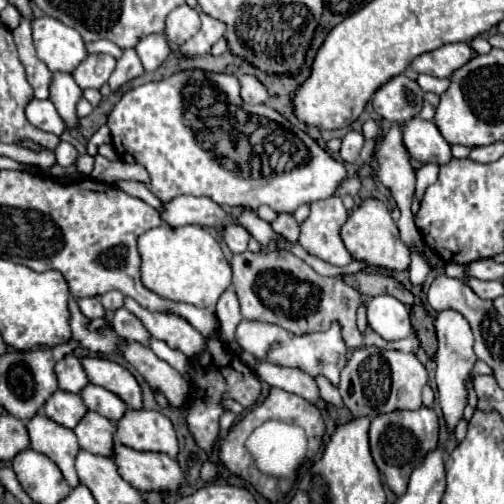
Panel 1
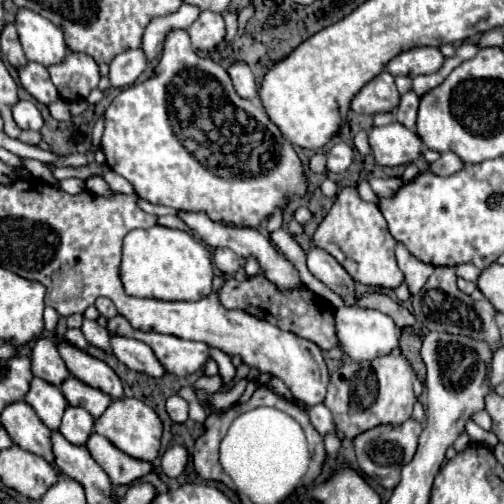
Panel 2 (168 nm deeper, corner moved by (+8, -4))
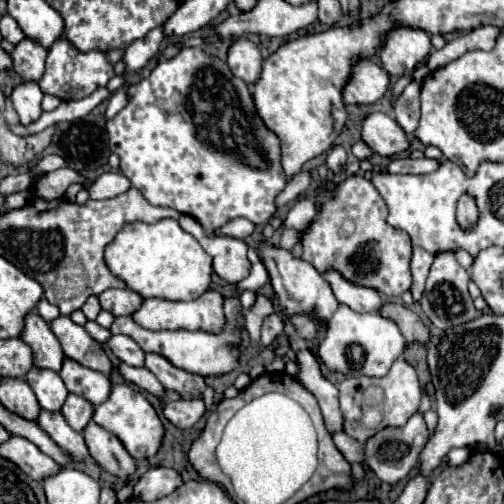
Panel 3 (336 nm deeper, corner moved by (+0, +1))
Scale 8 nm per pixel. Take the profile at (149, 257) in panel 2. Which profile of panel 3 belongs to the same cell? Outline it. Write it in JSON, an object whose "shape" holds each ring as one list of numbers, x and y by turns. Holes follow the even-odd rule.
{"shape":[[160,219,152,225,126,225,106,247,106,265,114,275,126,281,128,289,142,297,192,301,212,283,212,257,202,249,196,237,180,227,176,219]]}

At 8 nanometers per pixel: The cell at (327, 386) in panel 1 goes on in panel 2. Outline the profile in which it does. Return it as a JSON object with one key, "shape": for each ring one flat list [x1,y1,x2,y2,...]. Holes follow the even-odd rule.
{"shape":[[328,434,324,438,326,442,326,452,330,458,338,458,338,452,340,452,340,440,338,440,338,434]]}

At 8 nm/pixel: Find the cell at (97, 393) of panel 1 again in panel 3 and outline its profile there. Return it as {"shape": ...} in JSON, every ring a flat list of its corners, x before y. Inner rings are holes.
{"shape":[[64,359,60,377,66,383,70,393,86,397,94,407,104,403,110,397,110,391,112,391,110,379,98,371,82,367,72,359]]}

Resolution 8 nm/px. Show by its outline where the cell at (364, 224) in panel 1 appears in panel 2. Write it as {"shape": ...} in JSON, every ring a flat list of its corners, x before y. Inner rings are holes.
{"shape":[[356,186,342,188,324,220,318,224,316,232,312,234,312,246,326,250,330,256,336,258,336,262,360,284,374,286,374,288,390,288,396,290,404,274,396,266,396,240,388,232,386,220,380,212,380,208,372,202,364,202,356,190]]}

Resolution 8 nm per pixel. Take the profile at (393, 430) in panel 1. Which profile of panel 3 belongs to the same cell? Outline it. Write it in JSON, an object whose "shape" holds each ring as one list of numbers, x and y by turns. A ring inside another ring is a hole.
{"shape":[[414,413,402,427,386,427,366,441,366,463,380,481,398,483,418,465,418,455,428,441,428,429,420,413]]}

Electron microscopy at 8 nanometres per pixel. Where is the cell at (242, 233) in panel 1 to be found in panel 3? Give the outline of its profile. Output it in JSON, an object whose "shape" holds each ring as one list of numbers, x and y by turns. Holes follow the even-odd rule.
{"shape":[[180,215,178,221,180,227,192,233,200,241,204,251,214,257,214,271,222,279,226,279,228,283,238,283,240,279,248,277,250,261,246,257,246,243,242,239,224,235,206,235,202,225,190,215]]}

